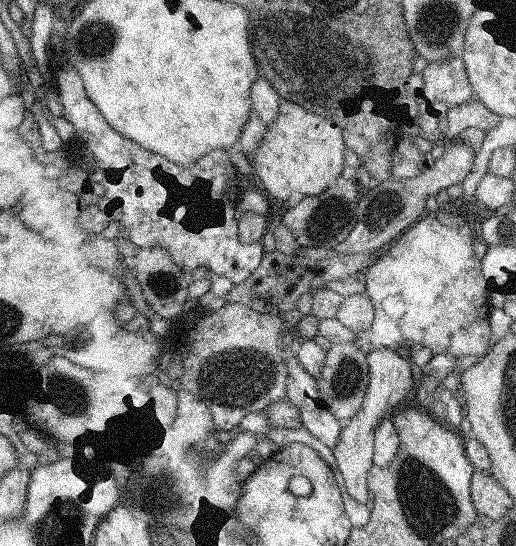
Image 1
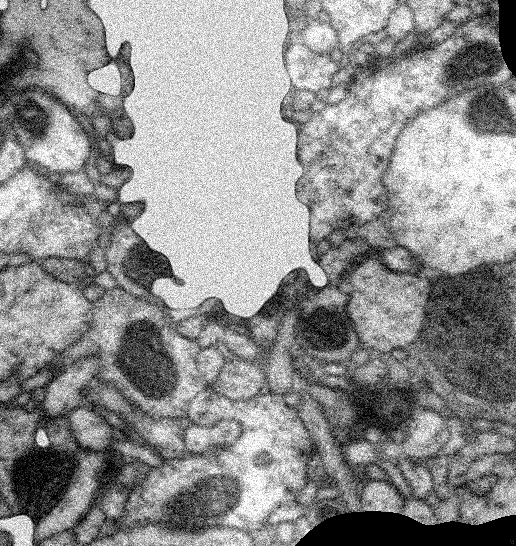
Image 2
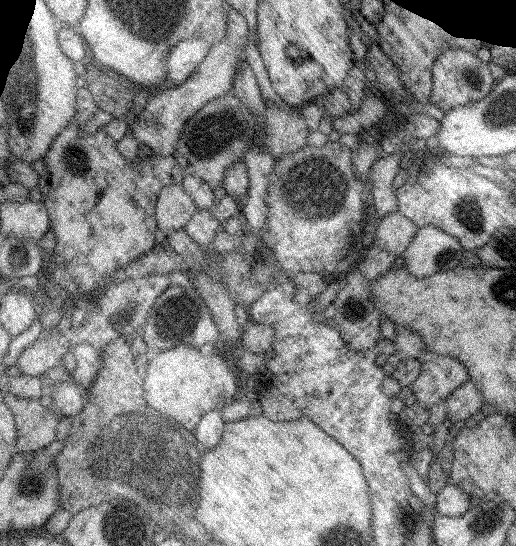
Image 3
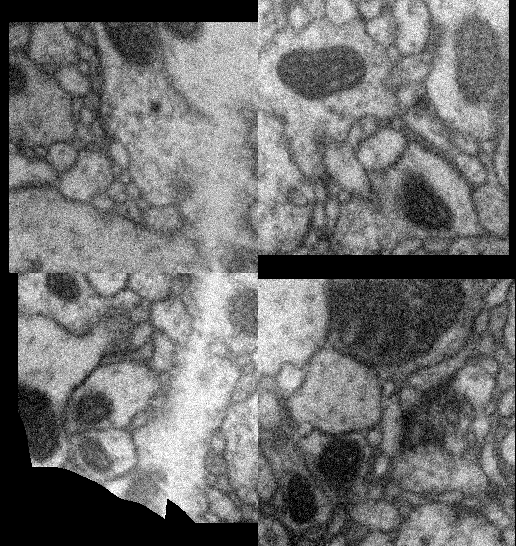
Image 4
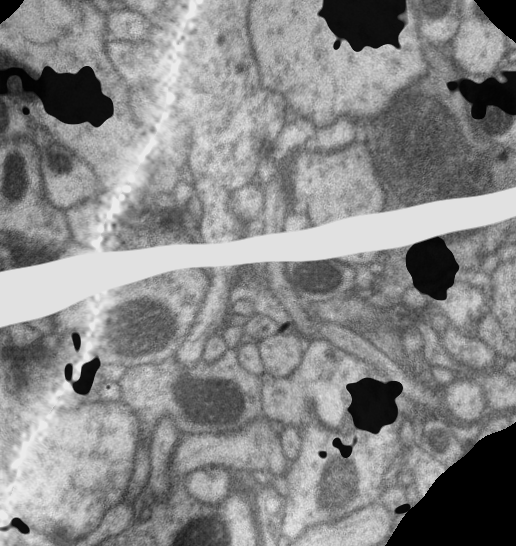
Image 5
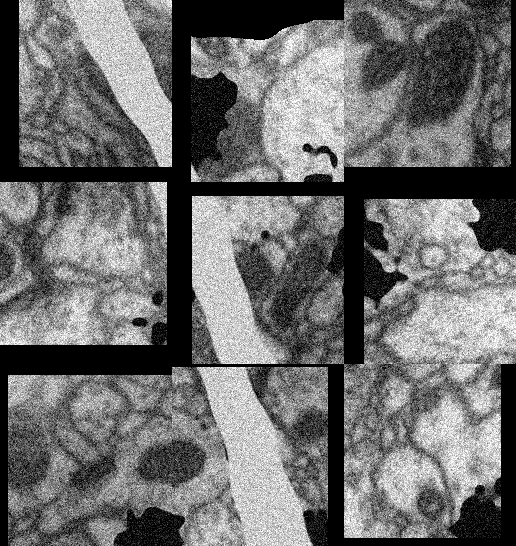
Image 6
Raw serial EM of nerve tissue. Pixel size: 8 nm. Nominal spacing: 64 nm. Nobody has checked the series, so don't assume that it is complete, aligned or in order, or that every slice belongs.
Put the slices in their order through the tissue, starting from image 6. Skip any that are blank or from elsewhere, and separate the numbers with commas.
6, 4, 2, 5, 3, 1

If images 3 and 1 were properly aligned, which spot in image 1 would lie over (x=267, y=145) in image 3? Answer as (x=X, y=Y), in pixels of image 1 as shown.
(x=294, y=395)

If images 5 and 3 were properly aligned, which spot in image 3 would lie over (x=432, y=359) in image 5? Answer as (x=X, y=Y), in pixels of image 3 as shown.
(x=60, y=329)

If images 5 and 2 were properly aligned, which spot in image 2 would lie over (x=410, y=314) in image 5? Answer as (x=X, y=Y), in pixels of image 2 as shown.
(x=379, y=414)

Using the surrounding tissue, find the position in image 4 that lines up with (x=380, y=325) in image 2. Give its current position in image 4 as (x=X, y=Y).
(x=353, y=405)

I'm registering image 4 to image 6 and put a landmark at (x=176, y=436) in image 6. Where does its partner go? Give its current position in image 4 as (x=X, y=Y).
(x=307, y=49)

